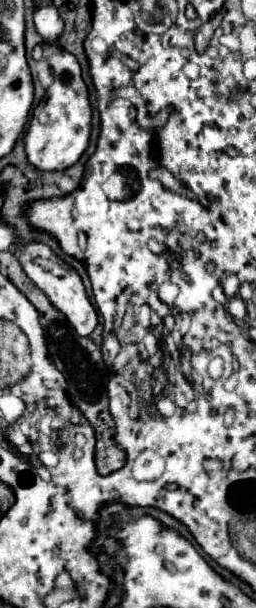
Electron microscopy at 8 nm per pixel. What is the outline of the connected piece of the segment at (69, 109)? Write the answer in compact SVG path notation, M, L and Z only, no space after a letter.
M62 51L50 57L51 65L57 71L53 84L47 89L47 100L33 110L29 130L25 134L25 150L29 162L39 170L65 170L81 158L89 146L91 136L91 102L89 92L81 76L81 66L72 54Z

